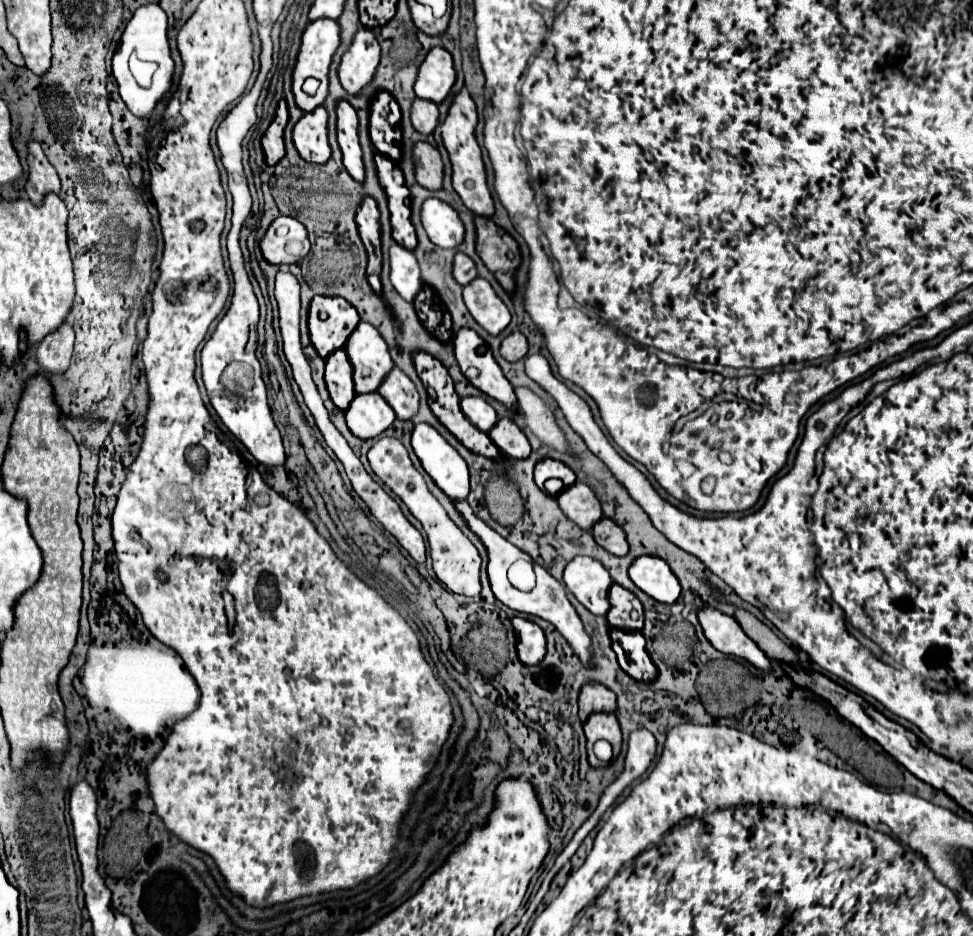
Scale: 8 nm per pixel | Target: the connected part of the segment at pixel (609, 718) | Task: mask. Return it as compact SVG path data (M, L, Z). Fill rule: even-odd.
M592 714L588 718L588 722L584 724L584 732L586 732L586 738L588 738L590 766L594 766L594 768L602 766L602 762L592 752L594 742L600 740L600 738L604 738L604 740L608 740L612 744L616 756L620 754L620 750L622 750L622 730L620 730L620 724L618 724L614 714Z

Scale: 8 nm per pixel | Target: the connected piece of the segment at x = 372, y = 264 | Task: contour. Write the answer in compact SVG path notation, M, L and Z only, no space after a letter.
M366 196L364 204L360 206L360 212L356 214L356 224L358 232L362 236L362 242L368 250L368 268L366 268L366 278L372 286L372 290L384 298L382 294L382 282L380 282L380 272L382 272L382 238L380 238L380 210L376 206L376 200Z

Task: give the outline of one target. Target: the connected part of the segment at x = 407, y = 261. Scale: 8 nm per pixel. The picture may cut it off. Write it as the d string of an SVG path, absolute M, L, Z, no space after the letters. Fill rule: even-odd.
M392 244L390 248L390 282L406 302L414 302L422 290L418 262L414 254L400 244Z

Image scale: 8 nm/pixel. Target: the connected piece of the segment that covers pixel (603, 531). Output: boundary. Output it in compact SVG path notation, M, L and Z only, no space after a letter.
M602 518L594 528L592 528L594 540L614 556L626 556L628 554L628 542L624 530L610 518Z

